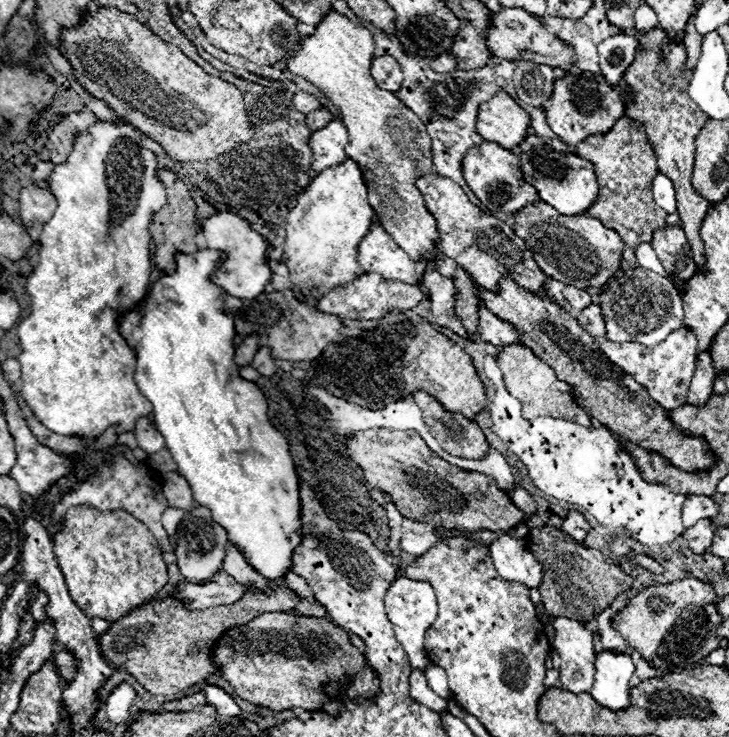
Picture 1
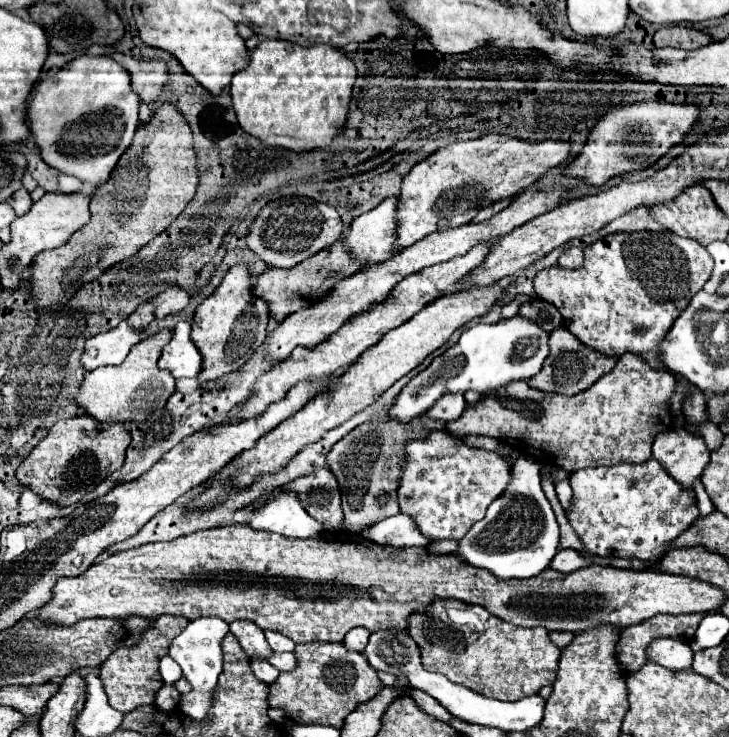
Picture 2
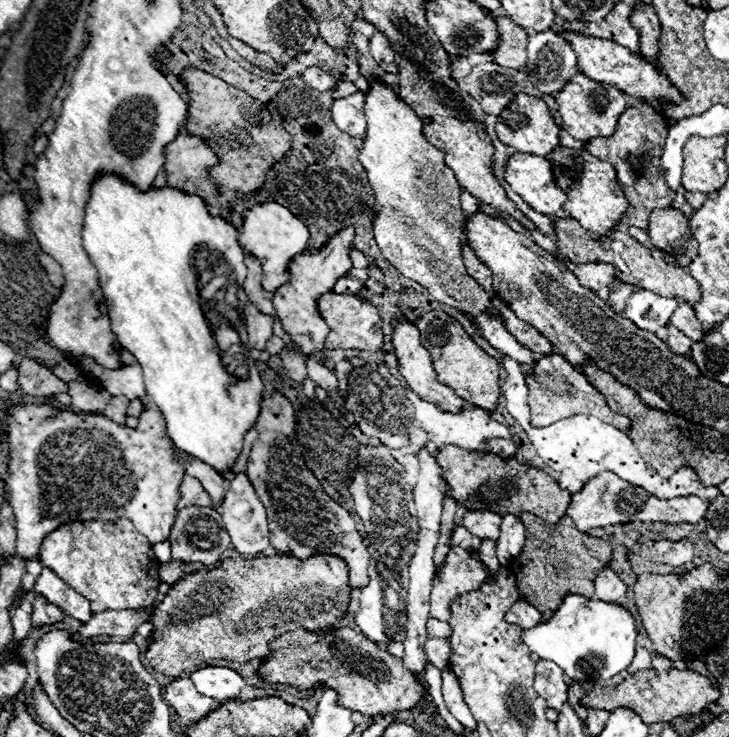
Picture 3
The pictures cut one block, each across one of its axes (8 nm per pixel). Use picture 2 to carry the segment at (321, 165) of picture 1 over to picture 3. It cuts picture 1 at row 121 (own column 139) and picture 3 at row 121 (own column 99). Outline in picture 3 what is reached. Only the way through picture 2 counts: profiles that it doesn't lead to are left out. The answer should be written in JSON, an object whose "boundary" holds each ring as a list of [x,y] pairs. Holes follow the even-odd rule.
{"boundary":[[[358,90],[346,98],[334,100],[330,112],[334,116],[334,124],[348,132],[350,136],[364,136],[366,134],[366,114],[364,114],[364,104],[366,104],[366,92]]]}

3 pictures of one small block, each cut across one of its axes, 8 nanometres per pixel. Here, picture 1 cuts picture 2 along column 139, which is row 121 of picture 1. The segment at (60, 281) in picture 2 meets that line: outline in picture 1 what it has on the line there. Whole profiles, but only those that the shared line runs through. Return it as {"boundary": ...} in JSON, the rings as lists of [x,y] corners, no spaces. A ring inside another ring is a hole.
{"boundary":[[[100,8],[96,16],[86,14],[76,28],[68,28],[62,34],[62,56],[74,66],[76,80],[96,98],[104,100],[120,118],[136,126],[140,132],[158,142],[172,160],[178,162],[206,162],[214,160],[236,144],[244,144],[254,138],[256,130],[250,124],[242,92],[218,76],[206,74],[196,62],[180,52],[178,46],[166,44],[142,26],[134,16],[116,8]]]}

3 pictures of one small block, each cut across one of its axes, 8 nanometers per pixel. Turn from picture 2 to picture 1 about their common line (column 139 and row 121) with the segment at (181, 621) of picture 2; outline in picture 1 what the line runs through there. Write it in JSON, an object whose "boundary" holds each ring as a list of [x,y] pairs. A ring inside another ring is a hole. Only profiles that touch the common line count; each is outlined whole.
{"boundary":[[[654,26],[648,32],[644,30],[636,32],[636,36],[638,40],[642,40],[642,48],[638,48],[638,60],[630,64],[630,68],[626,70],[626,76],[622,78],[622,84],[630,86],[636,92],[636,102],[632,106],[626,106],[626,116],[638,122],[644,122],[646,126],[648,140],[656,152],[658,170],[666,174],[676,188],[680,226],[688,238],[688,244],[692,246],[692,254],[694,254],[692,258],[700,268],[704,264],[704,252],[702,252],[704,244],[700,240],[700,226],[710,202],[704,200],[692,188],[690,176],[692,176],[692,164],[694,164],[694,138],[710,118],[686,94],[690,76],[692,76],[692,70],[686,68],[686,46],[682,42],[672,42],[666,36],[666,32],[658,26]]]}

